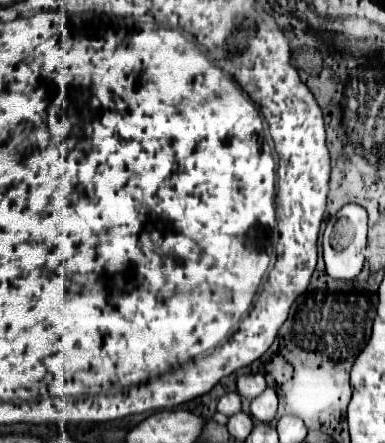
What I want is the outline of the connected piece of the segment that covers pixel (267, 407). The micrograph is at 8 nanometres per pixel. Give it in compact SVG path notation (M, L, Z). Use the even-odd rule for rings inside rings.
M266 388L256 400L250 402L250 412L260 422L270 422L276 416L276 408L278 408L278 398L272 388Z

